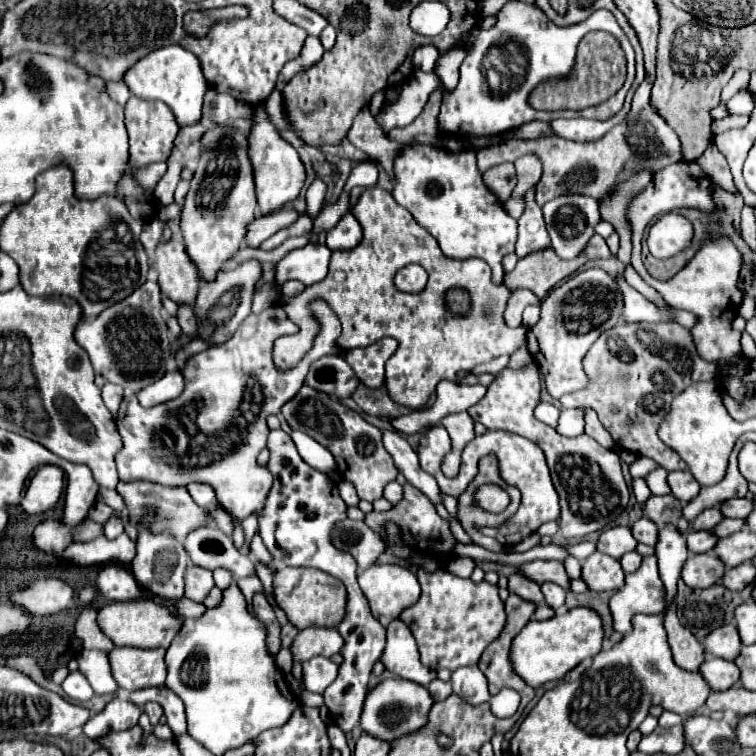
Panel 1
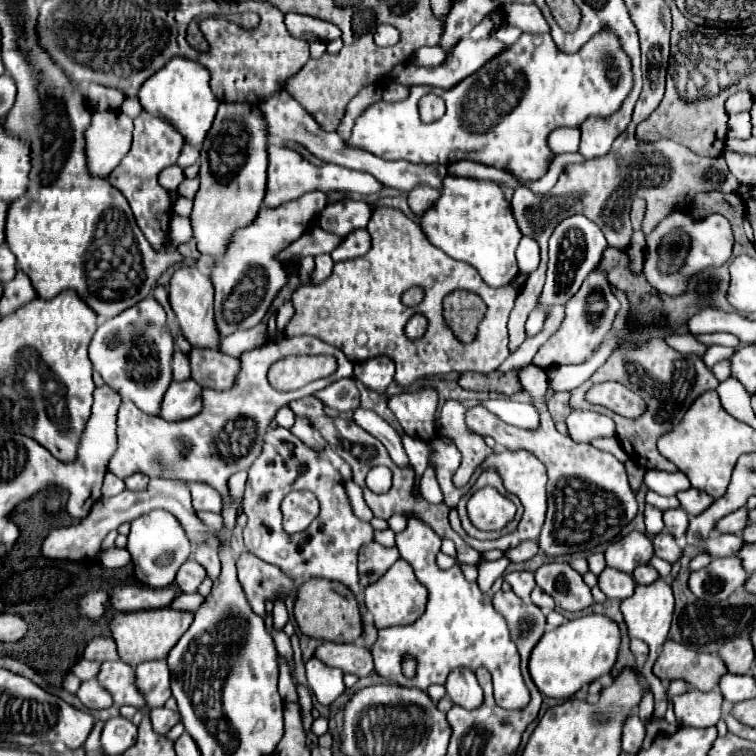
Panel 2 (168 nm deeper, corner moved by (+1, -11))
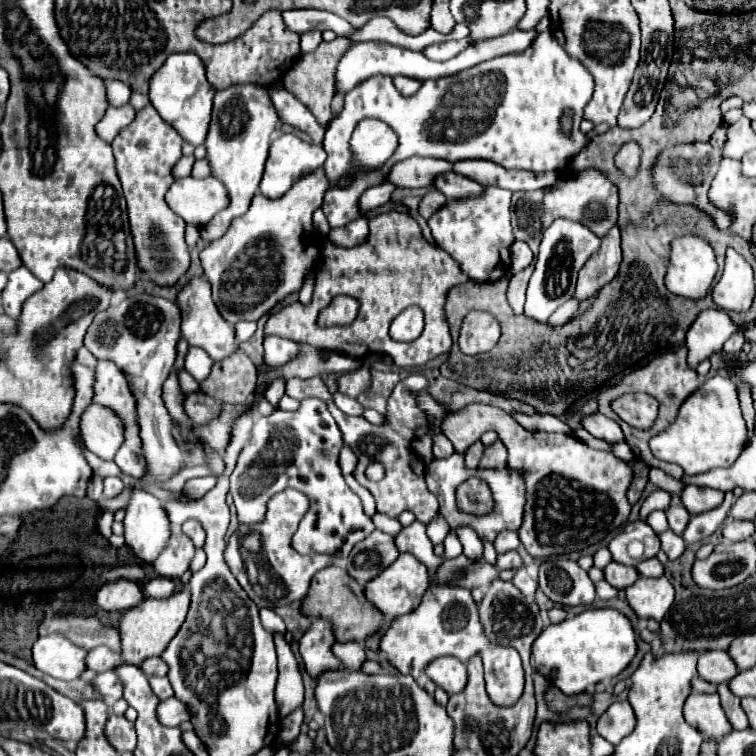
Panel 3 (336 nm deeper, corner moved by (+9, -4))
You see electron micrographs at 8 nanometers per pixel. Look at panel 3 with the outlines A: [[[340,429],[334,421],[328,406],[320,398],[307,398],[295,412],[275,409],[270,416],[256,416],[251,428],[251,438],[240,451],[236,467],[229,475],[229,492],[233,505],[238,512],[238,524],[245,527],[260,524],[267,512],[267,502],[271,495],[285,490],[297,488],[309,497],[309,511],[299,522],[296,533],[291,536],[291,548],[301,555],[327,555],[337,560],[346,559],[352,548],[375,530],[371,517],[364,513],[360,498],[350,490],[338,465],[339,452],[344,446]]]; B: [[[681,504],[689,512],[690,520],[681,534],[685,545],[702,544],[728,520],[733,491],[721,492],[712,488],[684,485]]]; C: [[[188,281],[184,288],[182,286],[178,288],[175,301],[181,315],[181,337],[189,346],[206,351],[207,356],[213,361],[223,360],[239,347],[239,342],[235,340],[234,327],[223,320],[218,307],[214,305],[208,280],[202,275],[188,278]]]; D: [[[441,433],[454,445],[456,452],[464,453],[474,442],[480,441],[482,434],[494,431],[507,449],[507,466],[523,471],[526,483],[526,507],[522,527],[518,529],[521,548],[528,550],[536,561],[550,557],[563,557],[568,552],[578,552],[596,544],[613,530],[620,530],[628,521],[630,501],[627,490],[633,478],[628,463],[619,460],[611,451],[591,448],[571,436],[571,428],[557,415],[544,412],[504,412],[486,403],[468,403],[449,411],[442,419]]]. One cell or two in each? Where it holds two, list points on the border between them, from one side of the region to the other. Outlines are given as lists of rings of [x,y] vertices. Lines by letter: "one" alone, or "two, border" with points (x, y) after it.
A: one
B: two, border (725, 493), (723, 500), (716, 507), (691, 515)
C: one
D: two, border (510, 415), (528, 430), (570, 433)

